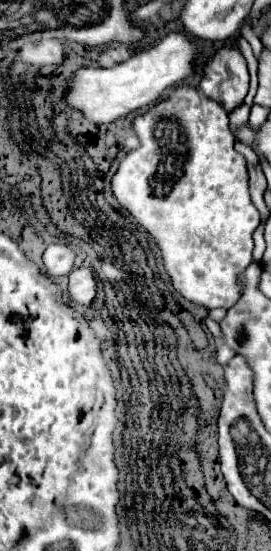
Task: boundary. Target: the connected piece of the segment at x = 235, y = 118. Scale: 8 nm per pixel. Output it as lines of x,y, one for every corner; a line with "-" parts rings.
244,102
238,108
234,108
234,112
230,112
230,128
236,128
240,124
244,124
248,120
250,114
250,106

